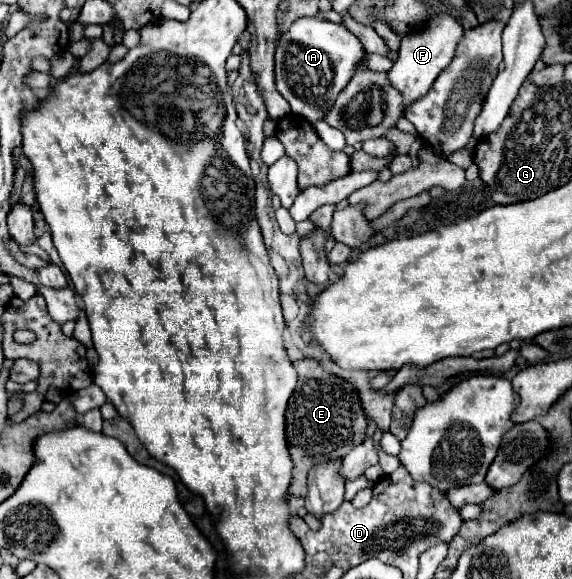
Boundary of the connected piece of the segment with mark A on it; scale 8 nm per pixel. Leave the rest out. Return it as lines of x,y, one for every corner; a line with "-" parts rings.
304,16
304,18
296,20
296,24
292,24
288,28
288,32
284,32
278,40
276,88
290,102
294,114
298,114
314,124
318,120
324,120
324,112
328,112
328,108
332,108
332,102
336,100
338,92
344,90
348,80
354,76
356,64
362,60
362,56
364,56
364,48
360,44
360,40
354,34
350,34
342,24
324,20
320,16

